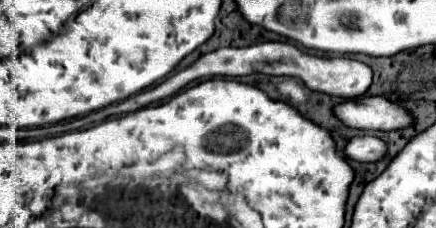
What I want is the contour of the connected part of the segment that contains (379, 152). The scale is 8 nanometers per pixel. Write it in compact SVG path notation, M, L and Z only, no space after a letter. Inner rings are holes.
M355 136L349 140L345 154L357 162L377 162L387 154L387 144L375 136Z

